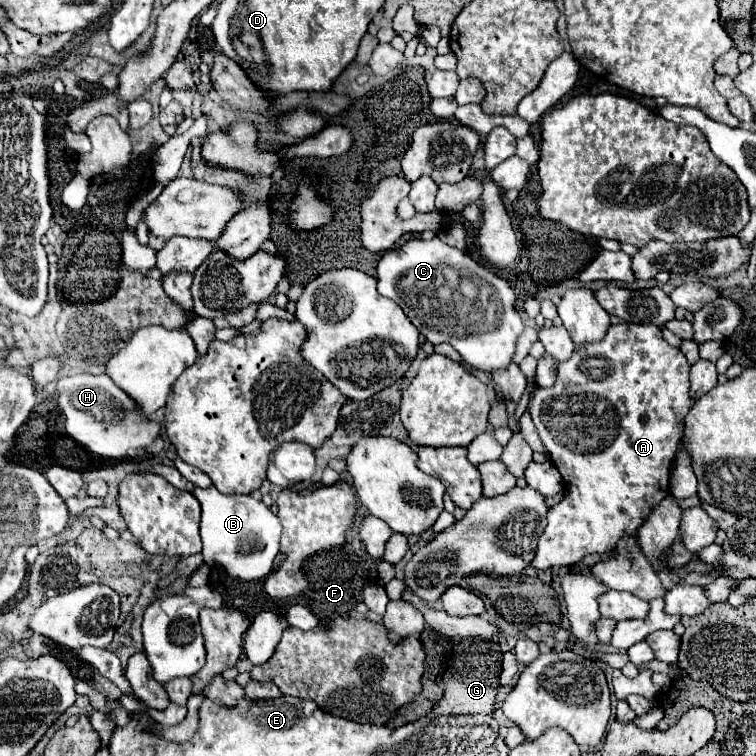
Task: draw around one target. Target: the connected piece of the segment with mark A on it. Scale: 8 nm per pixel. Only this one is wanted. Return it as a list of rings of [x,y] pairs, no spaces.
[[[615,324],[609,326],[607,334],[603,340],[599,342],[589,342],[589,344],[581,344],[573,350],[573,356],[565,362],[559,362],[559,370],[557,370],[557,380],[551,388],[535,388],[533,400],[529,404],[529,412],[531,418],[539,430],[539,436],[555,464],[555,468],[559,470],[559,474],[563,476],[565,482],[565,490],[567,496],[555,504],[549,510],[549,524],[545,528],[545,532],[539,538],[539,546],[535,552],[535,558],[531,562],[533,568],[537,570],[547,570],[547,568],[559,568],[559,566],[571,566],[575,562],[579,562],[583,556],[587,554],[603,554],[609,552],[611,548],[615,548],[619,536],[623,536],[623,532],[637,532],[637,528],[645,522],[645,518],[649,516],[651,508],[657,506],[665,496],[669,496],[669,476],[671,476],[671,464],[675,460],[677,454],[677,446],[679,446],[679,436],[683,432],[683,420],[687,416],[687,412],[693,408],[695,398],[689,394],[689,362],[685,360],[685,356],[681,354],[679,348],[667,344],[663,340],[661,328],[655,324]]]

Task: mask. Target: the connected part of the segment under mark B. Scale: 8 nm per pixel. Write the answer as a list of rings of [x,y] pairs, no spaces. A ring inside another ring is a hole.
[[[215,486],[195,488],[195,498],[201,504],[201,540],[203,540],[203,558],[209,566],[219,564],[231,576],[241,580],[259,580],[271,572],[273,560],[279,552],[281,524],[279,518],[253,496],[227,496],[221,494]]]

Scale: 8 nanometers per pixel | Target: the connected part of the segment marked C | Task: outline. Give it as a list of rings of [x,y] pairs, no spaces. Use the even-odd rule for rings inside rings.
[[[435,236],[433,240],[409,240],[405,246],[385,252],[377,264],[377,290],[379,294],[397,302],[407,318],[415,324],[415,328],[431,344],[449,342],[469,366],[493,374],[507,370],[507,366],[511,364],[517,338],[525,328],[515,308],[515,292],[503,278],[479,266],[475,260],[469,258],[467,252],[447,246],[439,236]],[[469,286],[479,286],[475,298],[469,298]]]

